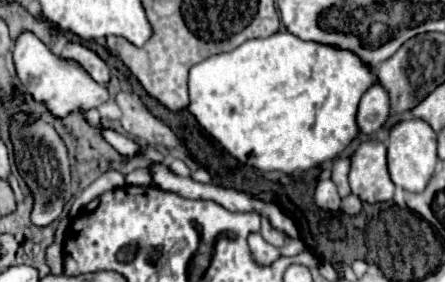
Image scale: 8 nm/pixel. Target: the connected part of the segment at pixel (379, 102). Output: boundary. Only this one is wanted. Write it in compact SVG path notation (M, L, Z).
M380 84L370 86L364 92L358 104L358 112L356 112L356 124L358 124L360 134L366 134L366 136L376 134L386 122L388 110L390 110L390 100L388 100L386 90Z

